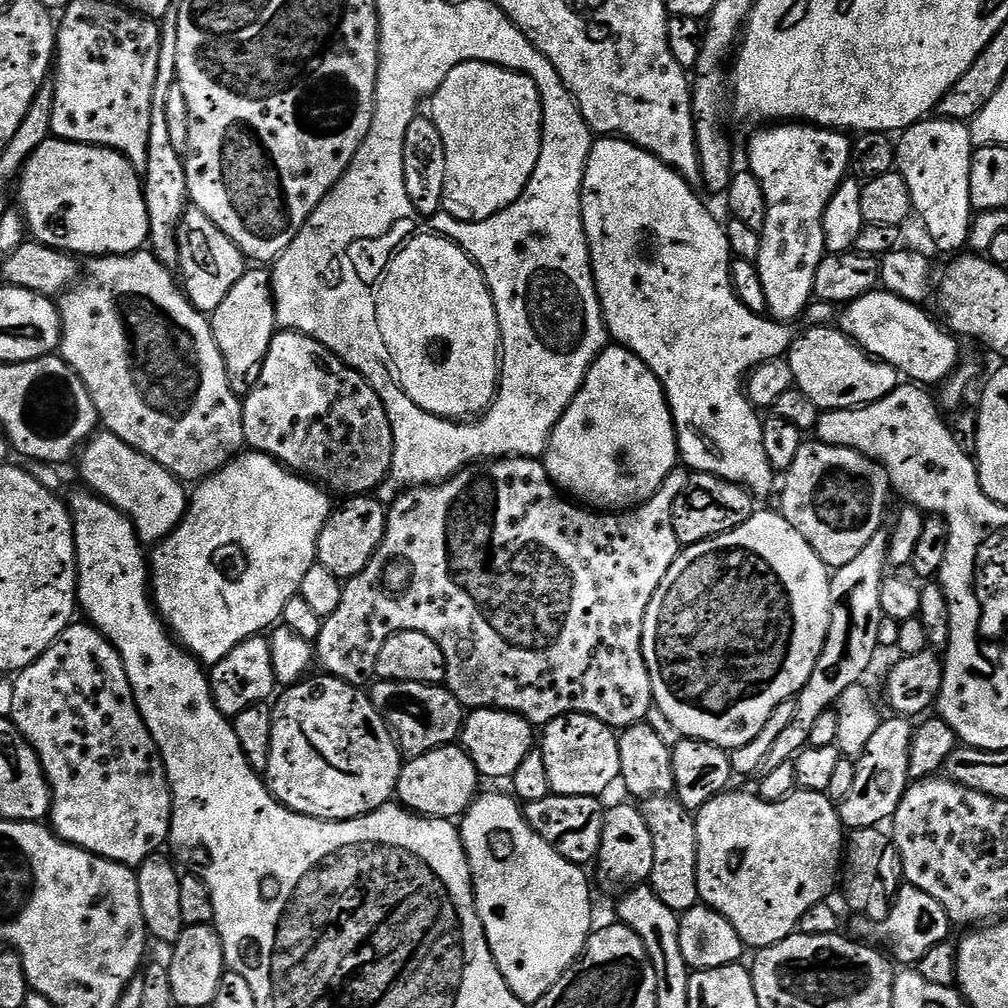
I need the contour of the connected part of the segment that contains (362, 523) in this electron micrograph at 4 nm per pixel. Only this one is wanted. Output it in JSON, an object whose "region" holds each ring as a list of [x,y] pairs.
{"region":[[[367,495],[345,499],[341,503],[344,505],[341,508],[339,505],[324,523],[324,529],[316,543],[316,558],[323,568],[330,570],[330,574],[341,578],[357,576],[378,550],[384,537],[386,508],[383,503],[380,505],[372,499],[376,498]]]}

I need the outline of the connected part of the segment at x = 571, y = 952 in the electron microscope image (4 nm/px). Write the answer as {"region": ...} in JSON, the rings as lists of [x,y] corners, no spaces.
{"region":[[[485,792],[477,795],[458,824],[460,837],[464,843],[464,849],[468,855],[470,870],[472,871],[472,887],[476,889],[476,909],[480,915],[480,921],[484,927],[492,957],[502,974],[502,978],[522,1003],[526,1006],[534,1006],[549,992],[554,986],[554,982],[558,982],[558,978],[562,978],[564,971],[579,958],[580,953],[584,950],[584,944],[592,935],[594,931],[594,923],[592,924],[592,892],[588,889],[588,876],[584,873],[587,871],[581,865],[571,864],[566,858],[562,858],[562,854],[558,854],[558,850],[554,850],[554,846],[542,842],[542,838],[526,822],[523,807],[511,795],[508,795],[509,797],[503,796],[500,792],[488,792],[485,796],[484,794]]]}

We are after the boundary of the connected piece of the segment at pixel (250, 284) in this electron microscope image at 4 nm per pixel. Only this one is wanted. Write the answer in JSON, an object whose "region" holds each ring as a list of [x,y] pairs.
{"region":[[[260,266],[249,267],[234,282],[230,294],[222,298],[222,306],[210,313],[210,323],[214,342],[226,362],[226,374],[230,378],[230,390],[238,397],[246,397],[262,374],[262,362],[266,362],[266,350],[278,331],[276,322],[276,303],[272,297],[272,280],[267,271]]]}

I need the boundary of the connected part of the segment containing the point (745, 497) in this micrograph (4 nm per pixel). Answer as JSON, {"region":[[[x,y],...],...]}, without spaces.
{"region":[[[708,472],[689,475],[686,486],[682,486],[682,494],[674,498],[672,511],[674,534],[682,546],[721,536],[742,526],[742,522],[752,517],[754,511],[752,503],[754,503],[754,497],[743,484],[724,480],[720,476],[711,476]]]}

